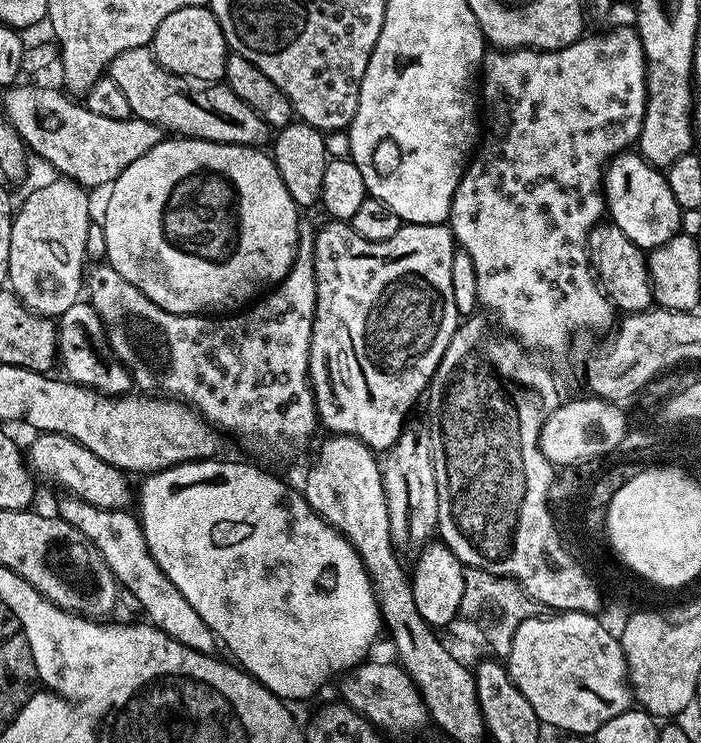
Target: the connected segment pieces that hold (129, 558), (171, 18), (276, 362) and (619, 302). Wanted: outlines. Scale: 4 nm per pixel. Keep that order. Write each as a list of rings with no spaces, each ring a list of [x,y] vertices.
[[[67,498],[60,504],[58,515],[60,519],[70,522],[74,530],[86,534],[90,542],[106,558],[106,566],[116,576],[116,583],[121,589],[124,588],[140,603],[140,608],[144,611],[143,619],[152,627],[162,630],[174,642],[182,642],[182,646],[190,646],[190,650],[198,650],[209,654],[215,653],[218,648],[218,637],[202,622],[198,610],[182,598],[182,590],[166,578],[166,574],[154,562],[150,550],[146,546],[144,528],[139,519],[131,511],[122,508],[99,508],[93,504],[88,504],[84,500]]]
[[[182,6],[182,10],[174,10],[174,14],[166,14],[166,18],[158,22],[158,30],[154,30],[150,47],[156,56],[156,61],[174,74],[209,82],[224,80],[230,49],[222,34],[222,26],[211,7]]]
[[[301,223],[296,257],[284,281],[261,295],[251,306],[235,314],[183,316],[167,312],[162,310],[162,306],[150,302],[142,290],[126,282],[126,278],[122,278],[122,274],[118,274],[118,270],[114,270],[111,264],[97,263],[96,292],[100,295],[98,311],[104,319],[108,344],[116,359],[127,367],[133,385],[144,394],[163,393],[165,397],[183,400],[195,408],[213,428],[237,436],[254,455],[264,460],[284,460],[294,455],[311,438],[312,431],[318,428],[316,399],[308,380],[310,334],[316,305],[315,241],[313,225]]]
[[[611,222],[595,224],[588,236],[588,259],[605,296],[621,313],[647,312],[653,307],[652,283],[648,273],[648,256],[645,249],[634,246],[622,230]]]

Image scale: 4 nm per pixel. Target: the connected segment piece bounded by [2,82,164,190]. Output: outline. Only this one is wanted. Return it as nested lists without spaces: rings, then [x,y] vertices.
[[[23,82],[7,87],[3,91],[2,110],[35,157],[40,156],[56,168],[59,175],[88,190],[111,185],[126,166],[164,138],[164,130],[159,124],[133,116],[126,119],[101,116],[56,88]]]

